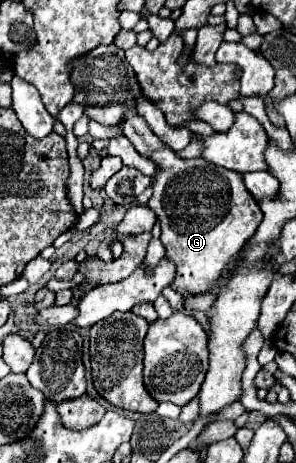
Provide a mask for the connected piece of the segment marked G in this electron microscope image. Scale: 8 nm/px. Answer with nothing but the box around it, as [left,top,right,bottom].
[120,111,262,295]

